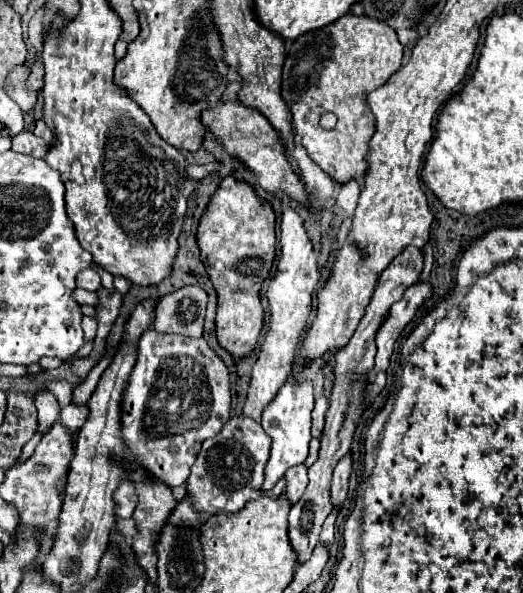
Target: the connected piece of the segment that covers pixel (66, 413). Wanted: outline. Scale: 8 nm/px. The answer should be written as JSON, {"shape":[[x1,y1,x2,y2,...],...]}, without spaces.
{"shape":[[69,404,61,410,61,422,65,426,65,430,71,434,71,438,75,440,77,438,77,432,83,428,85,420,87,420,87,414,89,414,89,408,87,404]]}

